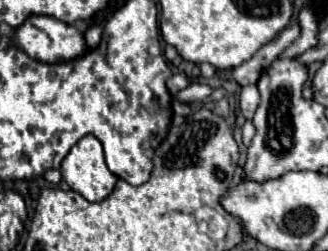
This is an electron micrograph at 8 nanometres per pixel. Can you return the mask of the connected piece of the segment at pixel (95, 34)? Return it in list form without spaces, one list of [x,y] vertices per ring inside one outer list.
[[[99,25],[89,27],[89,31],[85,33],[85,41],[87,41],[87,45],[89,45],[91,49],[97,49],[97,45],[101,43],[101,33],[103,33],[103,29],[101,29]]]

